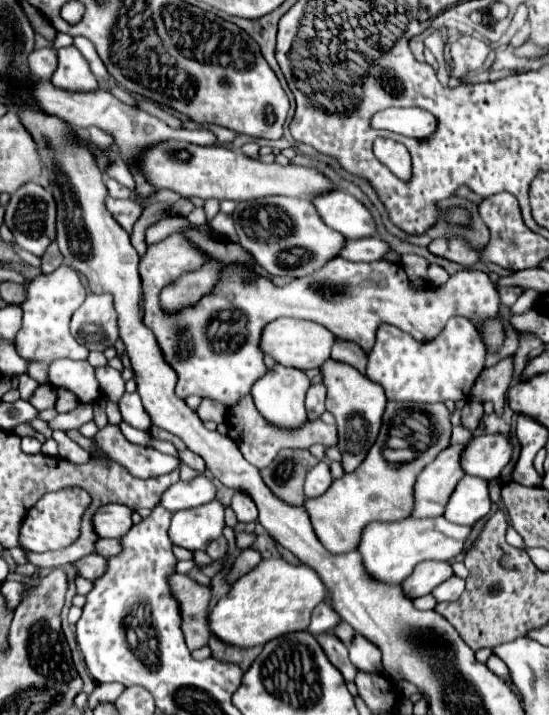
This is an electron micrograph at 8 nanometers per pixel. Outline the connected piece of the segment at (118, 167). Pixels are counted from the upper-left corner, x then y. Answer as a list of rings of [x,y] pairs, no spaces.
[[[113,164],[113,166],[109,166],[107,168],[107,174],[111,176],[111,178],[115,178],[115,180],[119,180],[125,188],[129,188],[133,194],[135,194],[135,180],[133,180],[133,174],[125,168],[125,164]]]

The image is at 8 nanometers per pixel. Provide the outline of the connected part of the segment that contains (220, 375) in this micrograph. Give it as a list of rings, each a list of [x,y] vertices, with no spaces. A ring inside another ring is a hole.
[[[181,234],[147,246],[145,256],[139,262],[139,274],[145,282],[145,316],[143,322],[157,336],[165,360],[177,372],[177,396],[187,398],[197,394],[211,398],[223,406],[233,406],[241,396],[251,392],[251,386],[261,378],[267,368],[263,364],[263,352],[259,348],[263,328],[277,318],[301,318],[313,320],[329,328],[337,338],[355,342],[363,352],[371,352],[375,334],[381,324],[391,324],[411,334],[417,342],[429,342],[445,328],[451,316],[463,316],[481,326],[485,320],[493,320],[499,312],[499,292],[495,282],[481,270],[461,270],[445,286],[427,286],[421,292],[409,286],[407,274],[401,264],[391,262],[349,262],[331,258],[325,268],[297,278],[279,288],[267,276],[251,276],[251,284],[243,284],[243,270],[233,266],[223,272],[223,280],[213,288],[209,296],[203,296],[195,308],[187,308],[181,314],[167,316],[161,312],[159,292],[171,284],[179,274],[191,272],[205,262],[201,252],[191,248]]]

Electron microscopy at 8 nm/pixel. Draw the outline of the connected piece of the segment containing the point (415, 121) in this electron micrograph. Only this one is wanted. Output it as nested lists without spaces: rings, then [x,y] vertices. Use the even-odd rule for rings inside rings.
[[[387,108],[377,112],[371,124],[379,130],[391,130],[395,134],[421,140],[429,138],[435,132],[437,120],[433,114],[421,108]]]

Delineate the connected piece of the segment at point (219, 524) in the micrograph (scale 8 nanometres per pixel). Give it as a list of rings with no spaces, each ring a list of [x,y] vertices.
[[[217,500],[193,510],[173,514],[169,538],[173,544],[187,550],[205,550],[211,540],[217,540],[225,528],[225,506]]]

